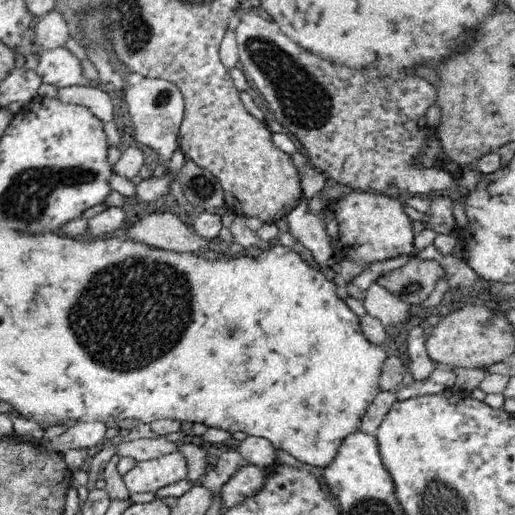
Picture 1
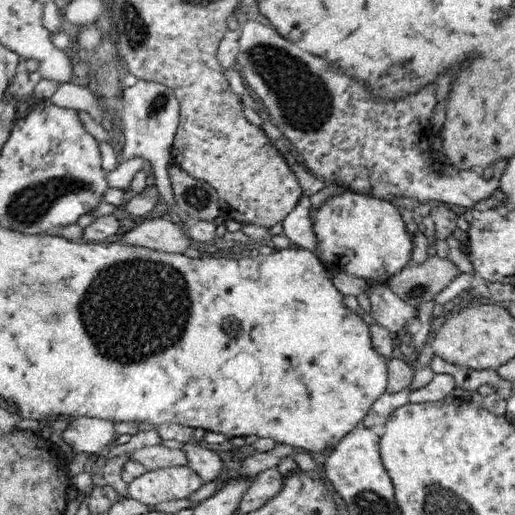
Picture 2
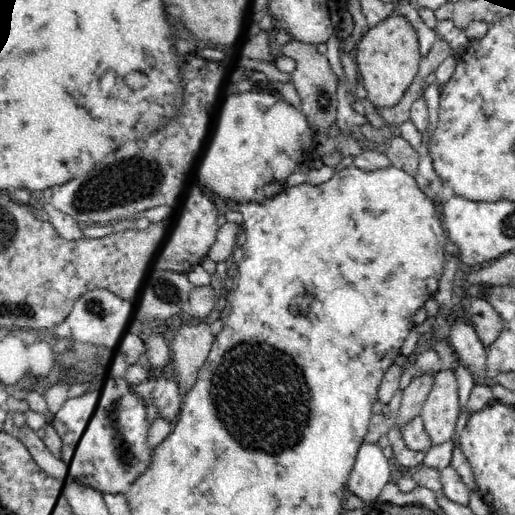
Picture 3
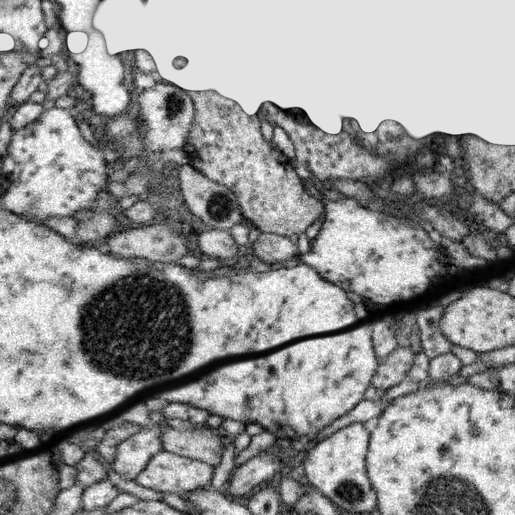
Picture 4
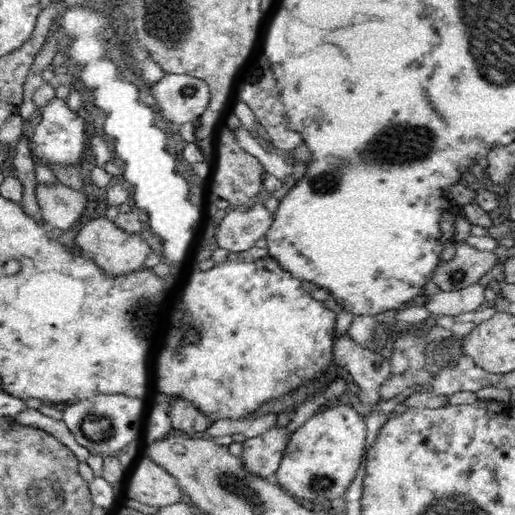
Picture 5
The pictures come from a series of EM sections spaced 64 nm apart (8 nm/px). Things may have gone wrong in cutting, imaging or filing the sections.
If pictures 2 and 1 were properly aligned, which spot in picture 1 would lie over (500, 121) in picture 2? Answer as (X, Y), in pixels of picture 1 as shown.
(501, 117)

